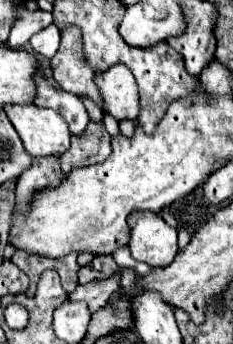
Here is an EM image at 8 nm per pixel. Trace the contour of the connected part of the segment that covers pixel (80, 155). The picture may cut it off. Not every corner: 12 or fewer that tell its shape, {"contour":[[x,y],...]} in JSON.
{"contour":[[89,122],[71,136],[59,158],[63,176],[75,166],[103,162],[111,154],[111,136],[103,122]]}

